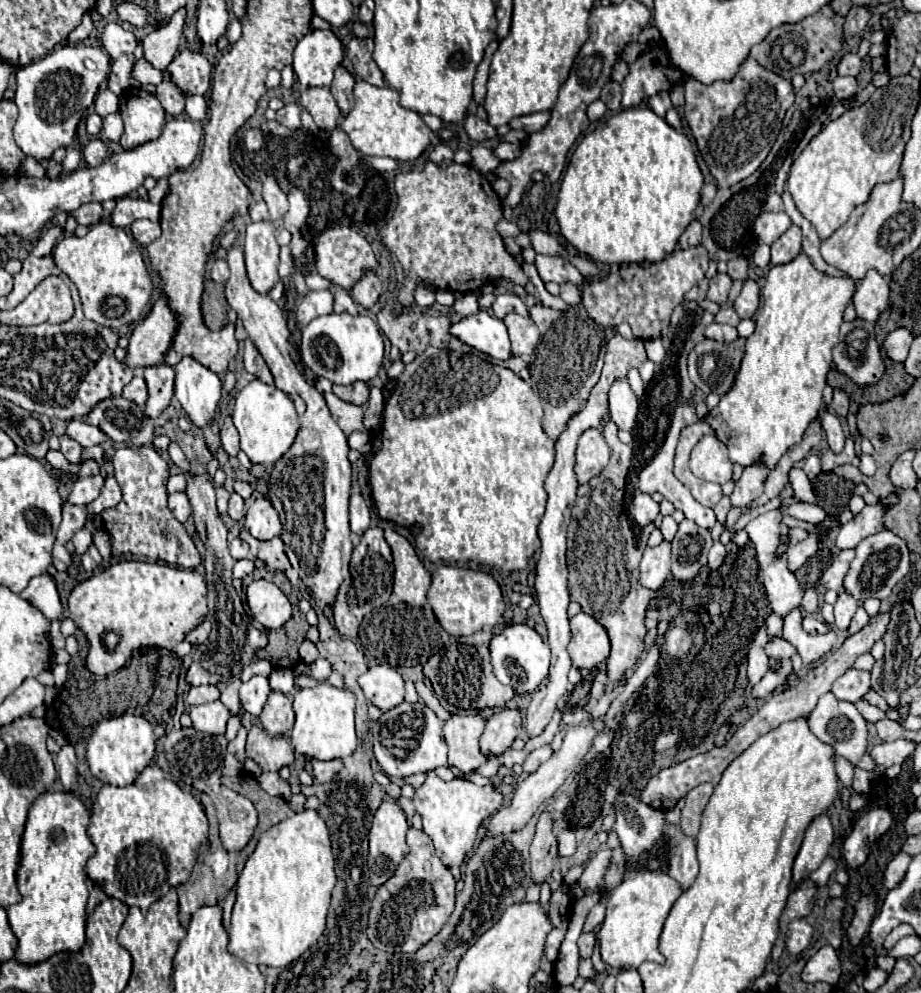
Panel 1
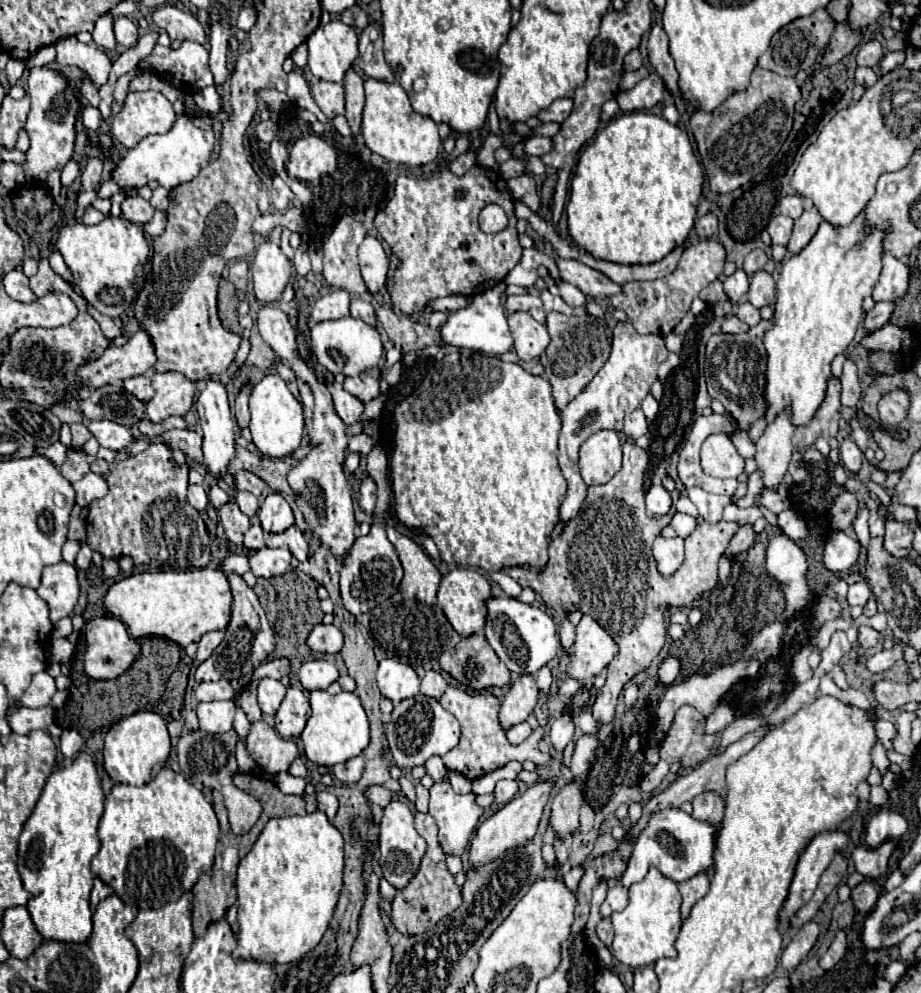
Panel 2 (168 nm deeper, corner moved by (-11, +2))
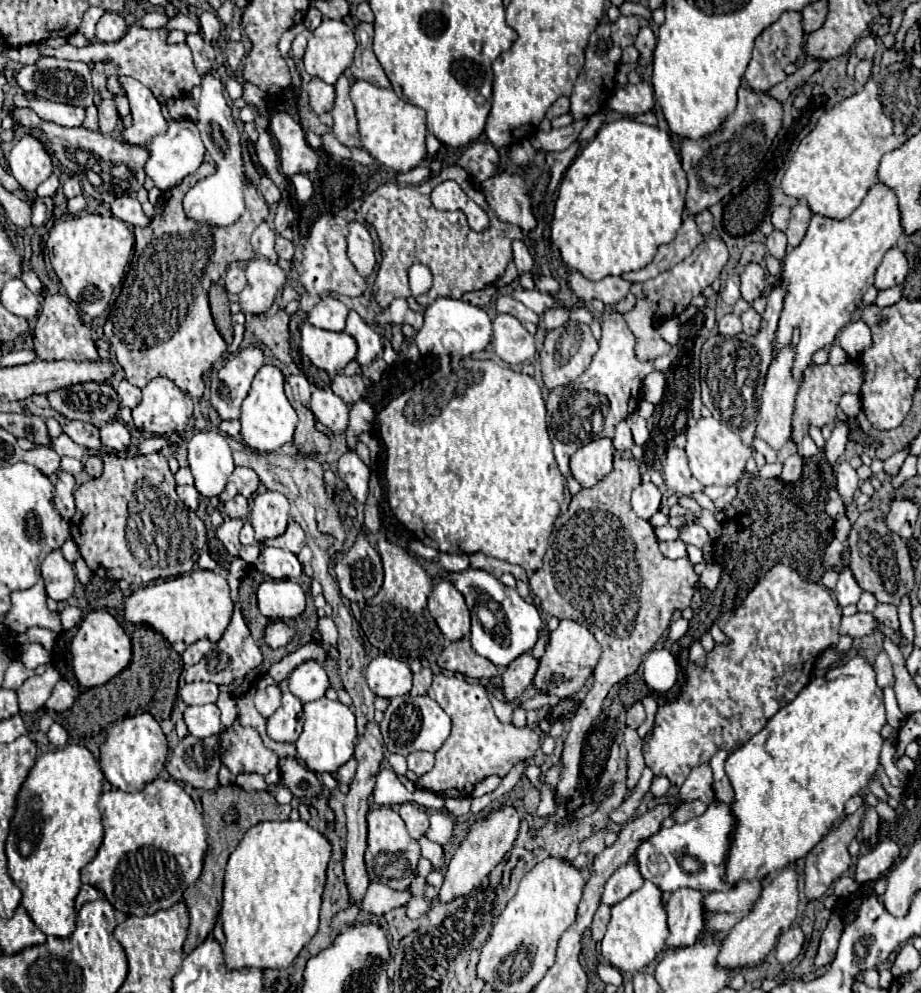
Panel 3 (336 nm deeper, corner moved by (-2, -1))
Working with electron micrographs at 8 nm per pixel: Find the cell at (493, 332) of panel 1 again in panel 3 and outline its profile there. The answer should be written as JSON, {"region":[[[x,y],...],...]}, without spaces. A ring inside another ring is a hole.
{"region":[[[436,298],[424,310],[424,326],[416,334],[416,344],[422,354],[450,354],[450,356],[470,356],[482,352],[492,338],[492,322],[488,314],[472,304],[454,298]]]}

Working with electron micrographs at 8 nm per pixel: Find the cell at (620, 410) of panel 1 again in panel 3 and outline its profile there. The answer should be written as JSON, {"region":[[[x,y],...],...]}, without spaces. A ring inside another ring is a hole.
{"region":[[[622,420],[618,426],[616,426],[616,436],[614,436],[614,448],[618,450],[618,452],[626,452],[626,450],[630,450],[632,446],[634,446],[634,442],[632,442],[632,432],[630,432],[630,428],[628,428],[628,424]]]}

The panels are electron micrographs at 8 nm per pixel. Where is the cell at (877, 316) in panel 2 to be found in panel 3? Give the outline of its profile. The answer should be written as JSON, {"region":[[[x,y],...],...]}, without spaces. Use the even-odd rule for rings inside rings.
{"region":[[[894,286],[894,288],[888,288],[888,290],[882,290],[876,298],[876,304],[878,306],[892,306],[896,304],[898,300],[902,298],[902,286]]]}

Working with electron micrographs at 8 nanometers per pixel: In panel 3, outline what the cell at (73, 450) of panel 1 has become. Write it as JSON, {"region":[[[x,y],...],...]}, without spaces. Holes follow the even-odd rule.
{"region":[[[72,420],[64,426],[64,432],[80,446],[90,448],[90,450],[100,450],[102,442],[100,442],[100,434],[98,428],[88,424],[88,422],[80,422],[80,420]]]}

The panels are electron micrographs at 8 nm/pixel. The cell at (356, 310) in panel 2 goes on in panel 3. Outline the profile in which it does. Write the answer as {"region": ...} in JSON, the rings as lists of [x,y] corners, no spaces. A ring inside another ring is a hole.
{"region":[[[354,310],[348,314],[346,332],[352,334],[352,338],[356,338],[356,344],[358,344],[356,362],[362,368],[366,368],[382,352],[382,342],[380,342],[378,332],[370,324],[366,324]]]}

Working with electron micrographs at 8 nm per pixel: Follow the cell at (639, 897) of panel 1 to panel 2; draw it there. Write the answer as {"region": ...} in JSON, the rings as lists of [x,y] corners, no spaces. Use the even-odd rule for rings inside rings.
{"region":[[[649,871],[643,881],[629,887],[629,903],[625,909],[611,915],[611,923],[615,931],[611,953],[623,965],[645,967],[661,957],[675,959],[677,951],[673,943],[681,927],[681,893],[677,883],[657,871]]]}

